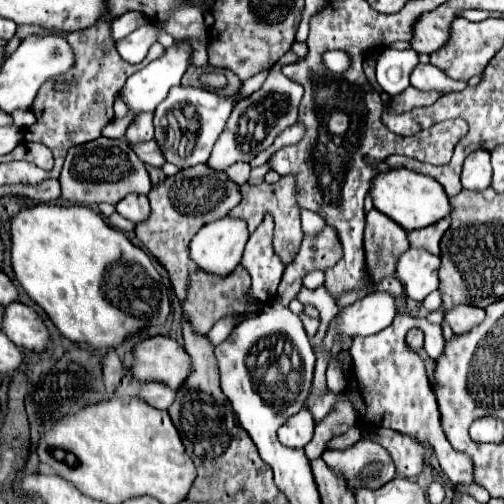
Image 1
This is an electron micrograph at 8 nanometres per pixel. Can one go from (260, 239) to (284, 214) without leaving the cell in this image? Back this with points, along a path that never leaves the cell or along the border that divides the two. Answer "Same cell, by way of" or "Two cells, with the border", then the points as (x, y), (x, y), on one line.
Two cells, with the border (250, 233), (257, 229), (257, 226), (259, 226), (266, 215), (271, 215), (274, 218), (272, 249), (279, 256), (280, 261), (283, 261), (286, 265)

